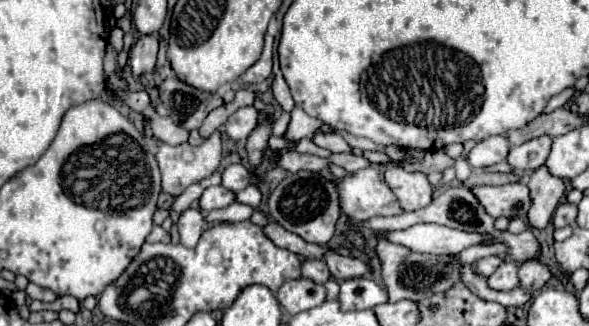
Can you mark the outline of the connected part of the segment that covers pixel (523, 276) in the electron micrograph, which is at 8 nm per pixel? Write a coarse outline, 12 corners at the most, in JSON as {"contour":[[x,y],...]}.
{"contour":[[536,258],[520,264],[520,286],[538,292],[552,278],[548,264]]}

